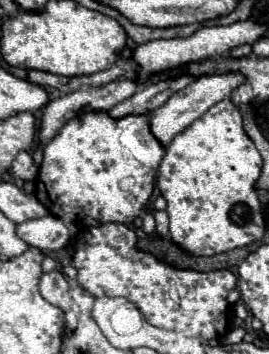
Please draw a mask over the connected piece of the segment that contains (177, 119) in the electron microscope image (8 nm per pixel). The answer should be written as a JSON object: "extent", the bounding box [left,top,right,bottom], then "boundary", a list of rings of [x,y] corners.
{"extent":[148,74,242,146],"boundary":[[[214,74],[214,76],[200,76],[196,80],[192,80],[184,90],[180,90],[178,94],[170,96],[158,110],[152,110],[148,116],[148,124],[150,124],[150,132],[154,134],[154,138],[166,146],[176,134],[180,134],[182,130],[186,130],[196,118],[200,118],[210,106],[226,100],[230,96],[230,92],[242,82],[240,74]]]}

